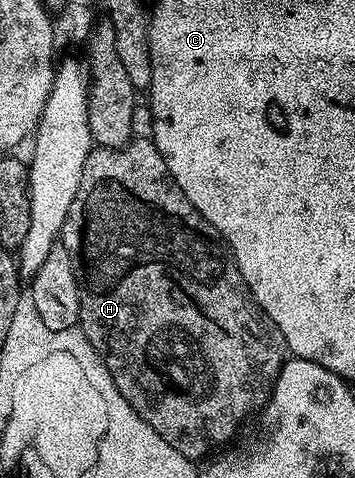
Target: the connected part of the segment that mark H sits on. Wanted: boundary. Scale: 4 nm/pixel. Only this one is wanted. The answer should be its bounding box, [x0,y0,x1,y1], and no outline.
[61,139,289,462]

